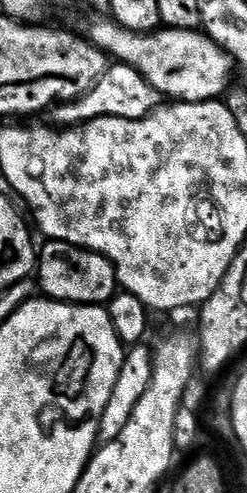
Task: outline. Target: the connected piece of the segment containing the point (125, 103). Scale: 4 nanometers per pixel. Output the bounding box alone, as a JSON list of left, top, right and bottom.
[53,63,163,127]

